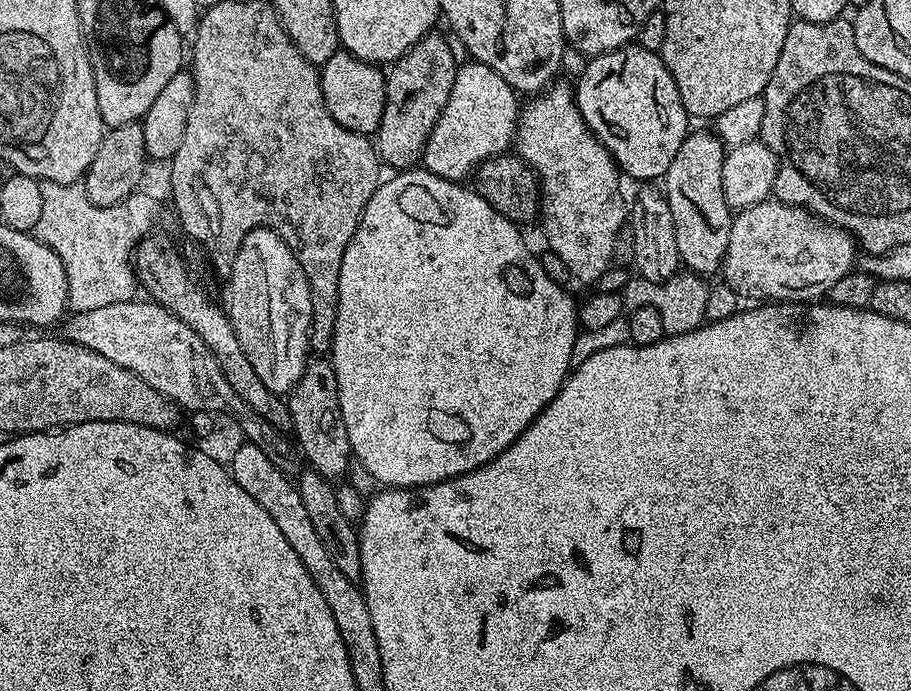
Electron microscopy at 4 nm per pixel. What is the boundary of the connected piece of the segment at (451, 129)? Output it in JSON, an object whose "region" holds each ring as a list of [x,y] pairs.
{"region":[[[465,62],[456,70],[450,98],[430,134],[422,157],[423,171],[464,182],[491,156],[507,153],[516,139],[518,93],[490,66]]]}

